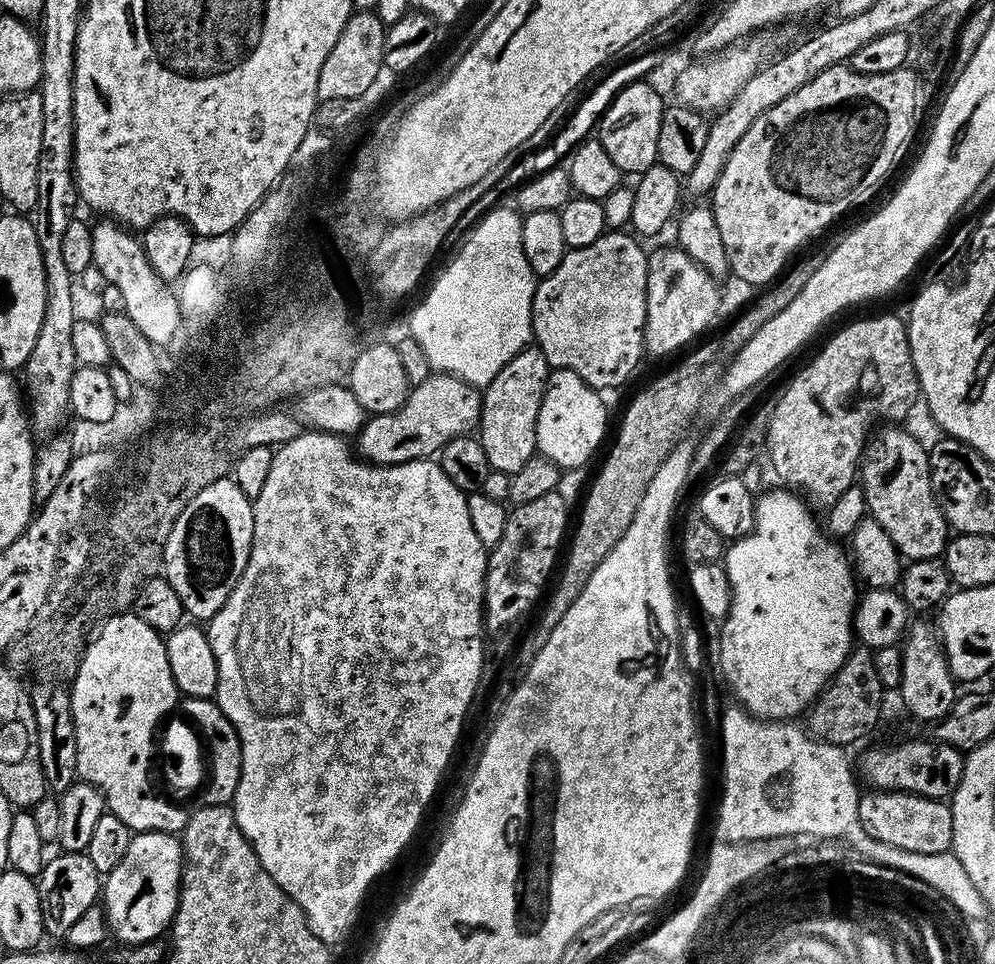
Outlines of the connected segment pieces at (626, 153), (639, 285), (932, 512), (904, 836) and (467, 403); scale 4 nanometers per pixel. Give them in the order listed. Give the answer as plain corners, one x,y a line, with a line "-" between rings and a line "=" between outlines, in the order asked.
643,83
626,85
612,99
612,103
598,121
600,144
606,150
606,154
610,154
614,166
618,166
624,174
642,173
658,160
658,129
662,127
666,100
663,100
650,85
=
608,230
603,236
598,238
598,242
590,242
590,246
573,248
565,252
562,262
558,262
558,270
554,274
539,277
534,298
532,299
532,340
535,347
546,354
546,362
549,369
561,368
562,370
574,370
582,382
586,382
590,387
597,390
604,388
620,388
632,376
632,371
636,368
636,363
640,360
640,355
645,355
644,347
644,323
646,322
646,278
648,277
648,252
640,249
641,241
635,235
624,230
=
884,426
869,439
858,469
867,515
890,534
890,542
905,561
940,558
948,546
950,529
930,486
928,448
900,426
=
868,790
861,795
858,818
867,834
898,850
930,855
942,854
952,847
954,818
951,807
943,799
924,797
914,792
=
446,372
429,374
421,384
411,385
404,405
381,416
373,415
358,433
359,452
374,464
401,464
435,457
456,436
469,435
480,422
481,393
465,380

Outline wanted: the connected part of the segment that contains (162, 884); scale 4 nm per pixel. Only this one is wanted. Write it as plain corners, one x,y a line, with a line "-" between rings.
138,832
133,835
122,862
106,873
102,880
102,907
106,928
124,946
160,940
171,929
180,897
180,875
184,872
184,845
170,832

